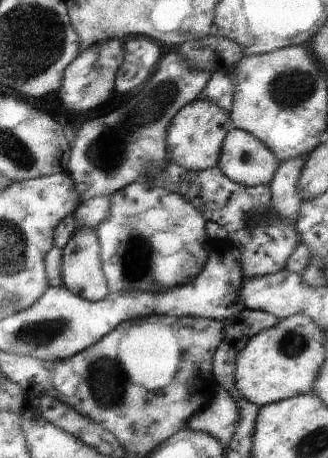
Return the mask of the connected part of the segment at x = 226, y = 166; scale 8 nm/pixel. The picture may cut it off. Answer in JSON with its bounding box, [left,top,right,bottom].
[217,127,279,186]

